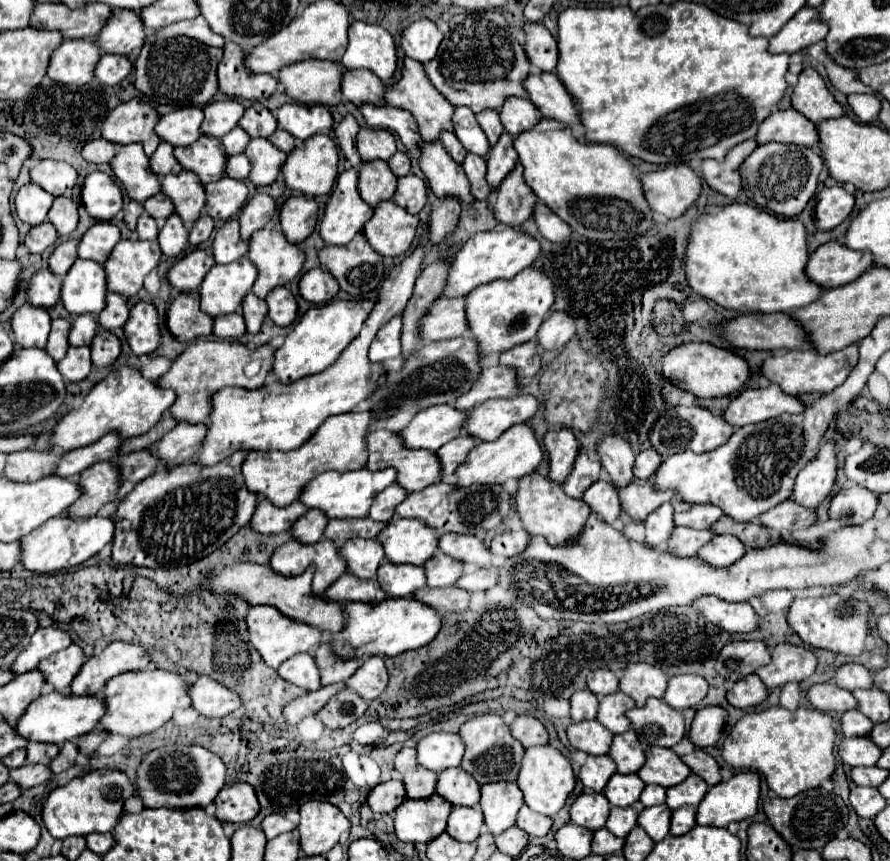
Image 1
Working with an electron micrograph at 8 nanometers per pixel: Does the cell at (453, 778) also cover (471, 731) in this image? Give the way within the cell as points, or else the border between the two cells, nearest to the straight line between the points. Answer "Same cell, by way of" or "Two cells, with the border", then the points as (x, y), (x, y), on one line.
Two cells, with the border (461, 766), (465, 771), (467, 771), (467, 773), (470, 773), (479, 782), (479, 785), (481, 786)

